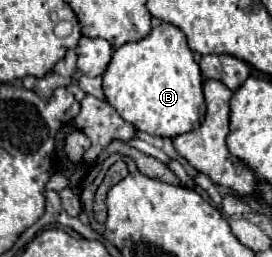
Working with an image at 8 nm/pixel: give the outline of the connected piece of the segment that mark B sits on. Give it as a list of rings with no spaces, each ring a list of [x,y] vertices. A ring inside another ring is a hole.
[[[160,23],[142,41],[124,43],[114,51],[104,73],[104,95],[120,117],[136,129],[174,139],[180,133],[196,129],[204,121],[204,87],[198,63],[186,43],[186,35],[170,25]]]

